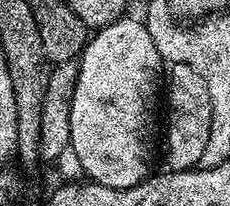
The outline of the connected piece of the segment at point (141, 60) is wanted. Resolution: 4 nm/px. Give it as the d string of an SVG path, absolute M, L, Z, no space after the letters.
M123 17L119 21L115 21L106 27L96 28L92 32L91 38L85 44L79 56L79 66L77 69L77 80L75 81L75 89L71 97L71 113L69 114L69 124L71 125L71 133L69 134L69 146L71 155L77 158L79 166L85 170L84 178L86 180L98 183L99 185L107 185L111 189L131 189L131 185L139 185L144 179L149 178L151 168L149 162L153 159L153 102L157 99L157 91L153 88L153 79L162 78L163 67L161 71L161 51L158 40L151 37L151 33L147 33L144 22L140 18L129 19Z

